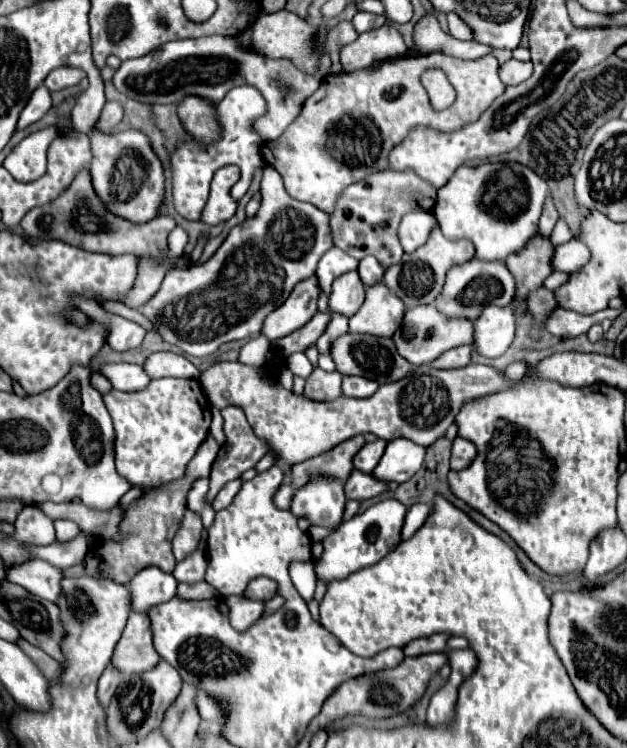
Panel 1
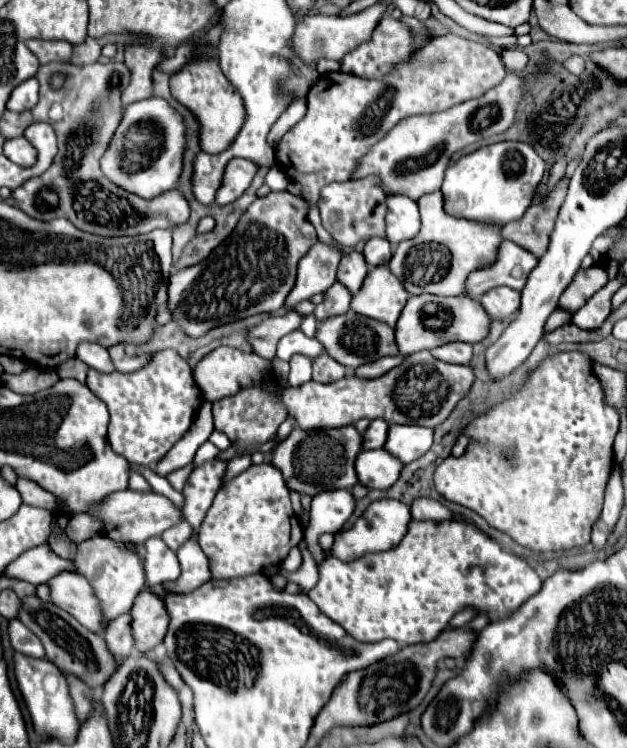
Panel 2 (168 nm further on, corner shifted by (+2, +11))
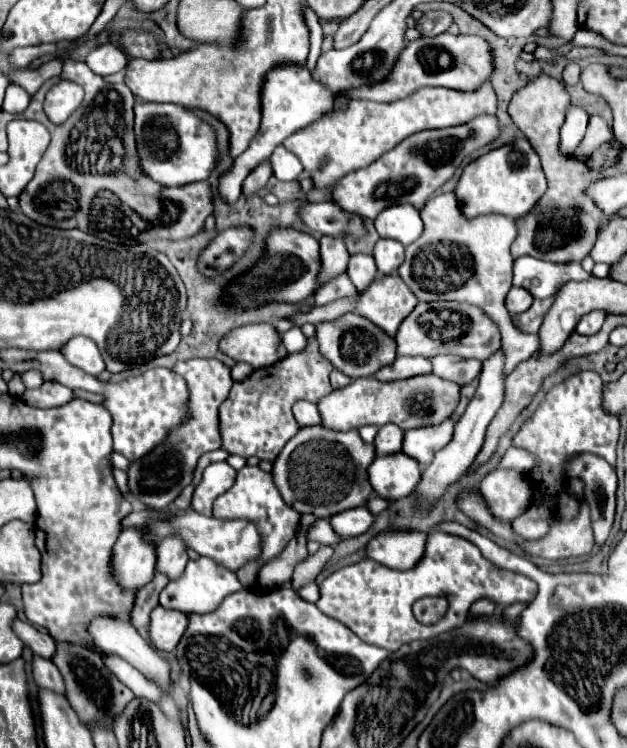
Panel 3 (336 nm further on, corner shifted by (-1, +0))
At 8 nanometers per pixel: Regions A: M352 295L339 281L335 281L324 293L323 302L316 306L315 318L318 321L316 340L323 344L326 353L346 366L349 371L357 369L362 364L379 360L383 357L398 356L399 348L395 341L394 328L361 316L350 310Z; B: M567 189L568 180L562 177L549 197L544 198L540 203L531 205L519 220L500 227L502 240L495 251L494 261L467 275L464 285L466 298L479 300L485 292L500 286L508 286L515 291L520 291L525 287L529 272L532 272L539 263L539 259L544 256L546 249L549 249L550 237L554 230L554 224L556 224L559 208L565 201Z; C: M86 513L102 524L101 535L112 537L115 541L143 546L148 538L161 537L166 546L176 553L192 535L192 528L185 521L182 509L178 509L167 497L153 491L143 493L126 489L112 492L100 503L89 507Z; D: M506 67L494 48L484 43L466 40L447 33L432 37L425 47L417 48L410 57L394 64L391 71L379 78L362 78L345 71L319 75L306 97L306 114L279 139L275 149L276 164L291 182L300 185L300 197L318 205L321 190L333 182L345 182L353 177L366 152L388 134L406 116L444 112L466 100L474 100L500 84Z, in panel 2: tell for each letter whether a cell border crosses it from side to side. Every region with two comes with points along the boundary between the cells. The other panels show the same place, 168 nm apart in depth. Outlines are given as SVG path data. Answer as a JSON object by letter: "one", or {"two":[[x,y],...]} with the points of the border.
{"A":{"two":[[349,310],[333,315],[318,321]]},"B":{"two":[[502,239],[509,239],[530,251],[538,259]]},"C":{"two":[[183,519],[166,529],[161,534],[161,537]]},"D":"one"}

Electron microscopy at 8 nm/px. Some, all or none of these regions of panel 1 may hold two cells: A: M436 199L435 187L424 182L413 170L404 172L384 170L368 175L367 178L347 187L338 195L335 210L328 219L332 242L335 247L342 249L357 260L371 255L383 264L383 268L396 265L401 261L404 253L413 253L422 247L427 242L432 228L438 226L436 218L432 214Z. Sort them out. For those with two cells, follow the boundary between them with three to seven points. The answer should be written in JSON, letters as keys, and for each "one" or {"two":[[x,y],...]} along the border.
{"A":{"two":[[431,212],[427,210],[410,210],[400,219],[396,228],[396,234],[404,252]]}}

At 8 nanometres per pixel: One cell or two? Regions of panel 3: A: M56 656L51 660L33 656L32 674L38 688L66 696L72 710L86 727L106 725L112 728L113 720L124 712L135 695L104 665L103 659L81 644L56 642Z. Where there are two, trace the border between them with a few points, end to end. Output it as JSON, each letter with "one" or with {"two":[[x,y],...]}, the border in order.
{"A":{"two":[[51,659],[62,676],[66,695]]}}

